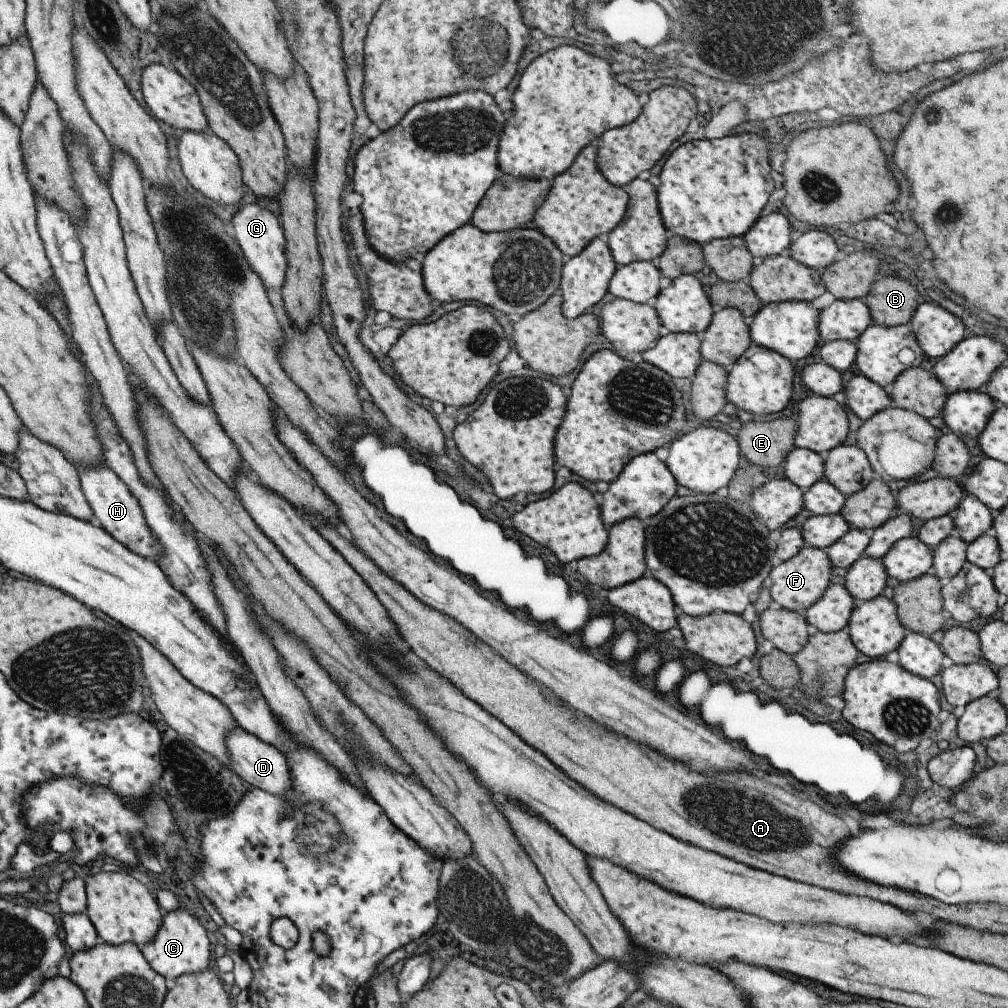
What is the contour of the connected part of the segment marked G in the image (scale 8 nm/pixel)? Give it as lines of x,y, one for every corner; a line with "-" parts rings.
246,204
238,208
238,212
232,218
234,224
233,237
238,242
244,258
248,260
250,268
260,276
266,290
282,288
286,280
288,270
286,257
286,238
282,236
282,228
278,224
278,218
264,206
258,204

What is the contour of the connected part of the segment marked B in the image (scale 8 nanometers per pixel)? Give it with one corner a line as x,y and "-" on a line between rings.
892,275
879,277
865,298
873,324
886,327
906,325
912,320
920,303
918,288
908,280

